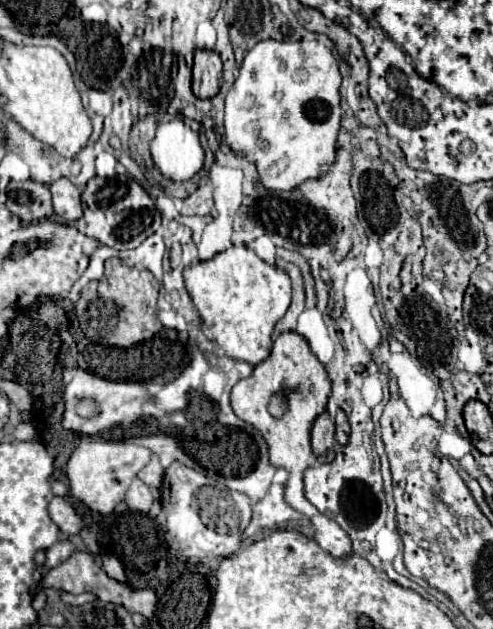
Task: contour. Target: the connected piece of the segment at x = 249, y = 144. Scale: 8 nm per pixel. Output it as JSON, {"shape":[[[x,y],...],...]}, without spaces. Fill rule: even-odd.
{"shape":[[[261,41],[245,57],[239,77],[225,97],[225,135],[233,151],[251,151],[261,181],[267,189],[291,191],[307,179],[317,179],[323,163],[333,163],[341,121],[341,73],[331,51],[317,41]]]}

